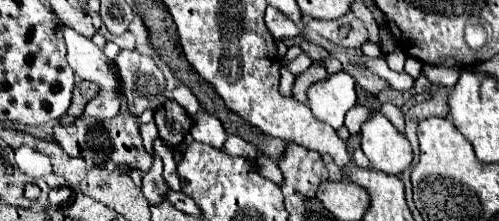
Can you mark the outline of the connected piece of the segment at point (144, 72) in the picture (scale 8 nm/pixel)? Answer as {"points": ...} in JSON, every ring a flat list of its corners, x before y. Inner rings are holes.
{"points":[[120,50,114,66,132,114,140,116,146,108,156,110,164,104,164,76,150,56,142,56,136,50]]}

